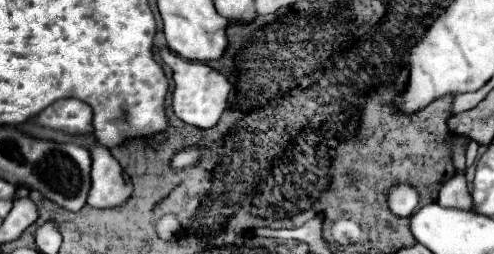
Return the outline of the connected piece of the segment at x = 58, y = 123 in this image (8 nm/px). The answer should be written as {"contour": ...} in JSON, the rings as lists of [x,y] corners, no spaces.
{"contour":[[[60,99],[54,101],[38,115],[38,123],[68,133],[88,133],[92,131],[92,109],[80,99]]]}

